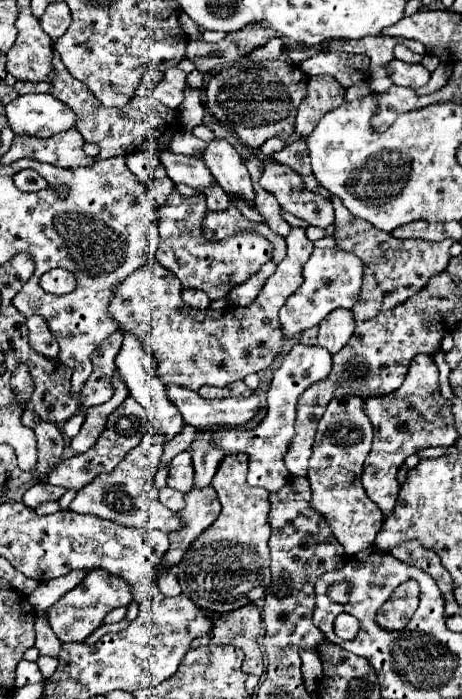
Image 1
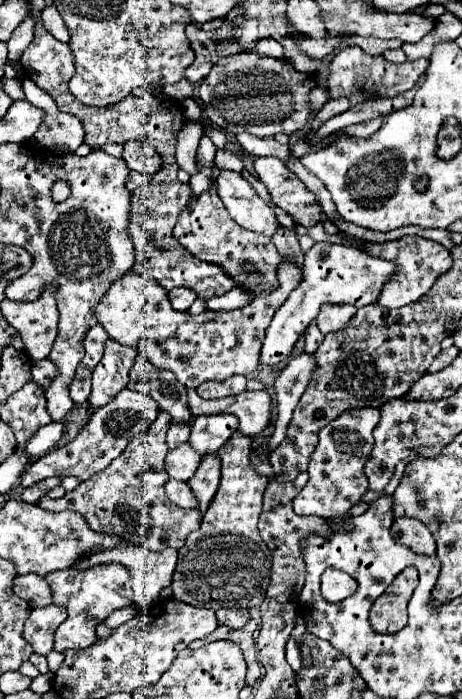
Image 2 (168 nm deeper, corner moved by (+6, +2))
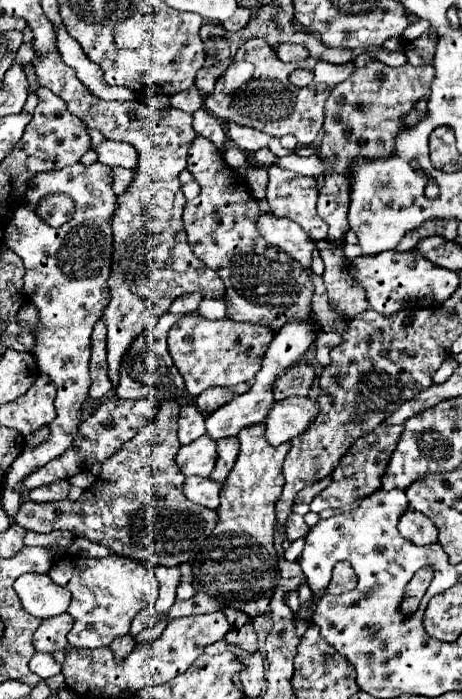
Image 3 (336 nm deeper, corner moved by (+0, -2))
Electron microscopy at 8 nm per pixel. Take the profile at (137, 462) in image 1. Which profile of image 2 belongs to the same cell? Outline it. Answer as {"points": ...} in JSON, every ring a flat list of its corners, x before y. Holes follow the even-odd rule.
{"points":[[159,411,153,425,145,433,135,435,121,453,121,457,111,461,107,469,79,483,73,491,67,491,61,499,41,497,37,505,45,511,67,511,67,509,77,511,85,517,85,521,93,531,117,535,131,545,141,545,155,553,167,547,181,549,181,545,185,545,187,535,199,529,203,513,183,511,165,497,163,487,169,481,169,475,165,473,165,455,167,455,165,433,169,425,171,425,169,413]]}

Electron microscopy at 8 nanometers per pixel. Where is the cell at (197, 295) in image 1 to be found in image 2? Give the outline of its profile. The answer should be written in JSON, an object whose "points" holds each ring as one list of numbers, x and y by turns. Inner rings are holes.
{"points":[[177,287,177,289,169,291,169,303,175,311,187,311,195,299,197,299,197,295,185,287]]}

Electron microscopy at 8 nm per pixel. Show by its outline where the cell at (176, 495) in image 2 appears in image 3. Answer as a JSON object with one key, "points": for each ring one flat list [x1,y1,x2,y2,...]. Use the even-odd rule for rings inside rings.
{"points":[[189,477,183,485,183,493,189,501,209,507,209,509,217,509,219,507,219,491,221,485,215,485,215,481,211,481,209,477]]}

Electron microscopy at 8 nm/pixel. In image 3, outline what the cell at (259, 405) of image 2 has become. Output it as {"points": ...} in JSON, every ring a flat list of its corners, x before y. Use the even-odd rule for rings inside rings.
{"points":[[307,397,275,401,265,417,265,439,275,447,291,441,291,437,297,437,303,429,307,429,307,423,311,423,311,417,317,411,315,401,309,401]]}

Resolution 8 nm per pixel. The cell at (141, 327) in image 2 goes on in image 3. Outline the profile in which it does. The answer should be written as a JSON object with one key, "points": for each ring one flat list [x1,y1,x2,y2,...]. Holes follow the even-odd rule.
{"points":[[201,315,181,317,177,325,169,331,169,351,175,367,185,379,187,391,191,395,199,395,209,387,233,387,241,381,251,381,259,371,259,361,263,357,263,349,271,343,273,331,263,325,225,319,205,319]]}

